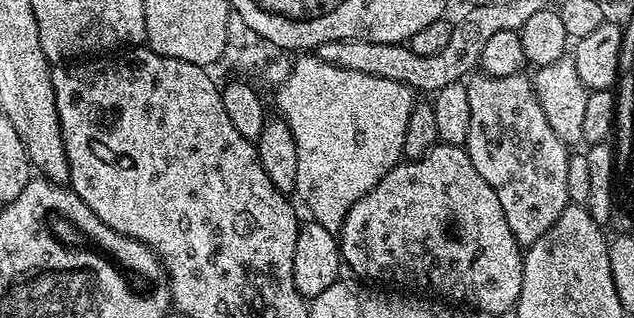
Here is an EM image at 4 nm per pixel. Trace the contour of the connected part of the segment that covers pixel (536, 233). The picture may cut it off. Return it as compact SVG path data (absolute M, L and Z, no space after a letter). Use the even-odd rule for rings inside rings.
M475 74L466 81L466 86L469 94L469 138L465 145L467 153L473 162L473 166L477 166L477 174L481 174L481 178L485 178L485 182L489 182L489 186L493 186L493 194L497 194L498 200L501 201L501 210L505 210L505 222L509 222L509 230L513 232L513 238L517 240L520 246L529 246L550 230L553 222L557 222L557 218L561 218L561 214L568 206L569 186L565 183L569 170L568 145L564 144L561 138L557 138L557 134L553 134L553 126L549 126L549 122L545 122L545 110L541 110L541 102L537 98L535 85L530 75L489 76Z

